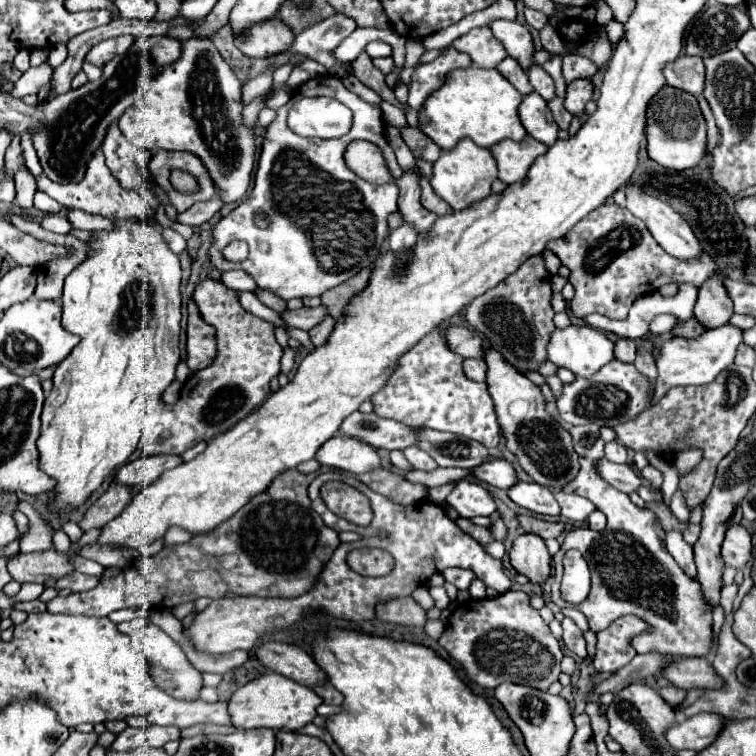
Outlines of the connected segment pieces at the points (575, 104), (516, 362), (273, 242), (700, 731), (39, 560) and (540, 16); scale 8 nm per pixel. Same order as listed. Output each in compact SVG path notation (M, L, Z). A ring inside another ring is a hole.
M575 80L575 82L571 82L571 84L567 86L565 108L567 108L573 116L585 120L585 118L587 118L587 114L585 114L585 104L591 100L591 96L593 96L593 84L591 84L589 80Z
M531 256L531 260L523 262L507 280L487 290L483 296L477 296L467 306L465 318L471 328L479 330L489 344L513 364L513 368L523 374L529 370L539 372L541 364L547 362L547 340L551 340L551 330L555 330L551 294L551 274L547 272L543 258Z
M323 74L317 78L311 78L305 82L293 96L291 100L277 110L277 118L269 124L267 128L267 138L263 142L261 158L259 158L259 168L255 174L253 190L249 198L239 204L233 212L229 212L225 218L221 218L215 228L211 230L211 248L209 248L209 258L211 264L223 274L229 270L243 270L247 272L259 288L273 292L275 296L283 300L293 300L293 298L309 298L309 296L321 296L323 292L347 282L351 276L355 276L365 264L373 264L379 248L387 236L387 216L397 210L397 196L399 196L399 186L397 184L385 184L385 186L373 186L357 178L349 168L345 168L343 162L343 152L345 146L351 142L351 138L365 138L373 144L377 144L383 150L383 156L387 160L387 166L393 174L395 180L403 174L399 168L395 154L383 134L383 118L379 108L359 100L353 92L349 92L341 80L333 74ZM305 94L319 94L319 96L331 96L339 102L343 102L347 108L353 112L353 128L349 134L341 138L331 138L331 140L321 140L321 138L303 138L295 134L287 126L287 112L289 106L293 106L297 100L305 98ZM261 212L269 220L269 226L261 228L255 224L255 214ZM231 240L245 240L249 244L249 258L239 264L225 262L221 256L221 250L231 242Z
M697 714L687 718L681 724L675 724L667 730L667 740L675 750L705 750L711 746L719 732L723 730L723 716L715 714Z
M43 550L43 552L31 552L23 554L19 552L7 562L7 568L11 576L17 582L45 582L49 578L63 578L73 572L71 562L65 554L57 550Z
M525 8L525 20L527 20L527 24L529 24L531 28L535 28L535 30L543 30L545 24L547 24L547 16L545 16L543 12L529 10L529 8Z

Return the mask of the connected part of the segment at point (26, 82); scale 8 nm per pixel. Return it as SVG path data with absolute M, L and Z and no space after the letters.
M45 60L41 66L31 66L17 82L15 82L15 90L11 96L15 98L23 98L27 94L35 94L43 84L47 84L53 76L53 68L51 64Z

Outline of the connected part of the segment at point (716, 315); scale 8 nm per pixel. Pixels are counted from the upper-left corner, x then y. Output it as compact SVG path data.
M715 274L703 282L699 296L693 308L693 318L703 324L705 330L723 326L733 316L733 302L727 296L727 290L721 284L721 278Z

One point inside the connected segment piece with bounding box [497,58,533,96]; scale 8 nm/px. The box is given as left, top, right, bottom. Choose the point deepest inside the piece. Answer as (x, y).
(509, 68)

